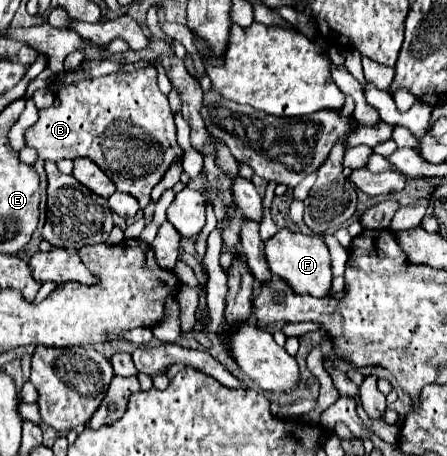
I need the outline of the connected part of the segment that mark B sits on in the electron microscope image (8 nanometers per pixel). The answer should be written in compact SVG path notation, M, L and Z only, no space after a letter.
M141 67L131 73L111 73L99 79L85 79L77 85L65 87L57 95L61 99L59 107L49 107L39 111L39 121L27 131L27 145L37 149L39 159L59 161L59 159L79 159L87 157L117 185L117 191L129 193L139 201L139 207L149 205L151 189L163 179L167 169L183 159L183 149L175 137L173 113L169 99L157 87L157 69Z

